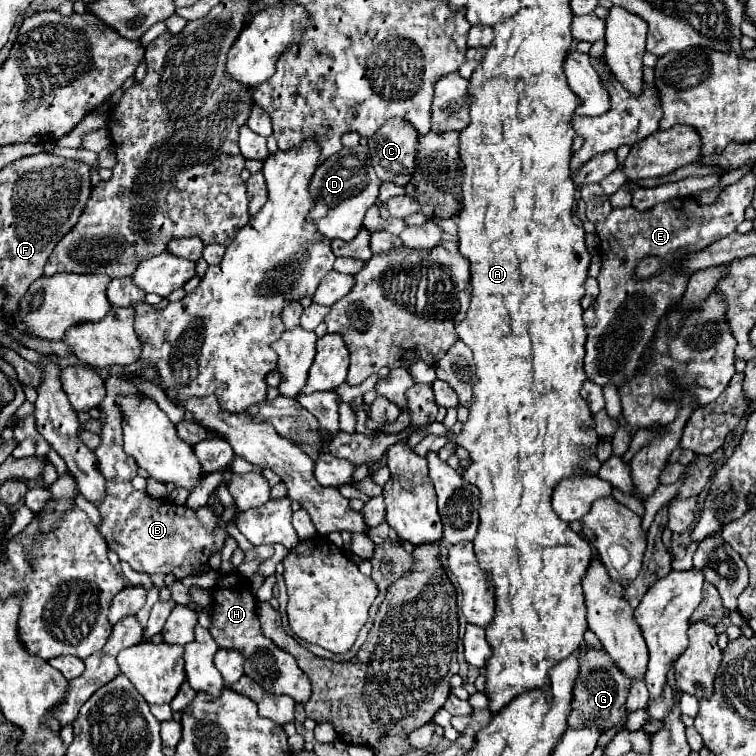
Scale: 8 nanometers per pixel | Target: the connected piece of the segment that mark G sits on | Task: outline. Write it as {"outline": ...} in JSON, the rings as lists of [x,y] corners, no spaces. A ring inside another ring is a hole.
{"outline":[[[593,649],[585,651],[585,661],[579,669],[579,679],[575,683],[575,701],[573,701],[573,711],[569,715],[569,727],[571,729],[579,729],[579,727],[587,727],[587,725],[595,725],[599,727],[603,733],[609,731],[615,725],[625,723],[627,719],[627,709],[625,709],[625,699],[629,695],[631,689],[631,679],[625,677],[615,663],[611,661],[611,657],[607,657],[607,653],[597,653]]]}

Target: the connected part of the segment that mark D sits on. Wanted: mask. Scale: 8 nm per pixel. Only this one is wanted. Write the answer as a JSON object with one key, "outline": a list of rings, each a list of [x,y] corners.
{"outline":[[[357,145],[351,149],[343,147],[339,153],[329,157],[323,165],[319,165],[311,177],[309,193],[313,197],[315,207],[311,209],[307,221],[313,223],[317,231],[329,241],[333,239],[351,241],[363,227],[365,211],[377,203],[379,185],[381,185],[381,179],[377,179],[375,171],[369,165],[367,147],[363,145]]]}

